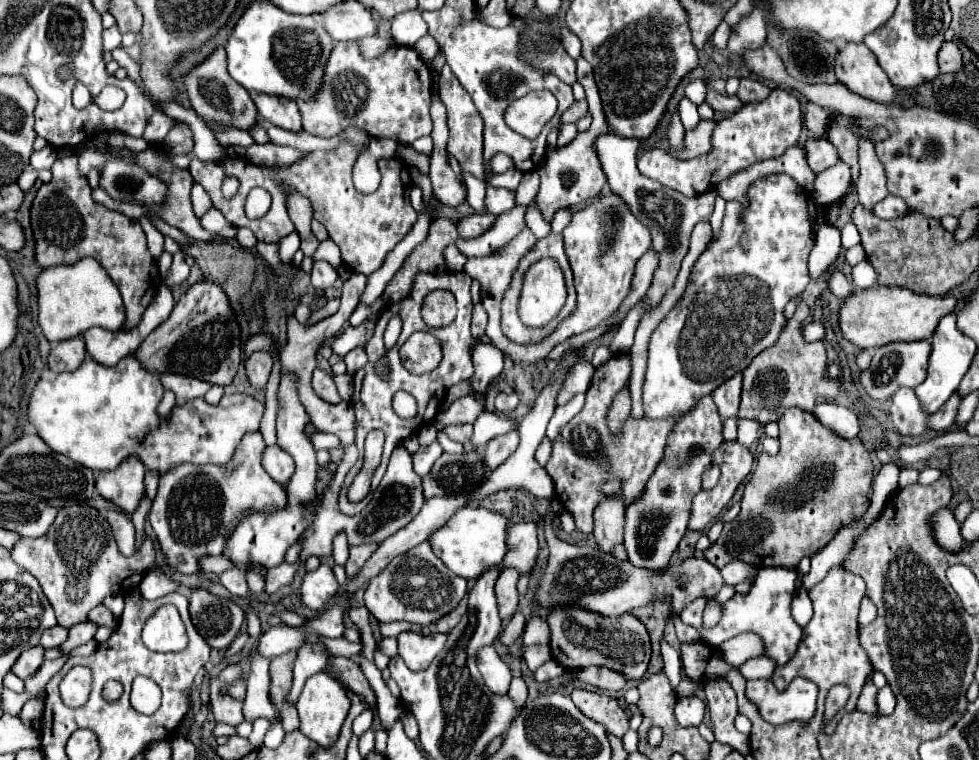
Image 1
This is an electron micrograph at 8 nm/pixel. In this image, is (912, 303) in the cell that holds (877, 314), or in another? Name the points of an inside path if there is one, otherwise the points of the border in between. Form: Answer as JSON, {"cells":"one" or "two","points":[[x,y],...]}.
{"cells":"one","points":[[892,304]]}

